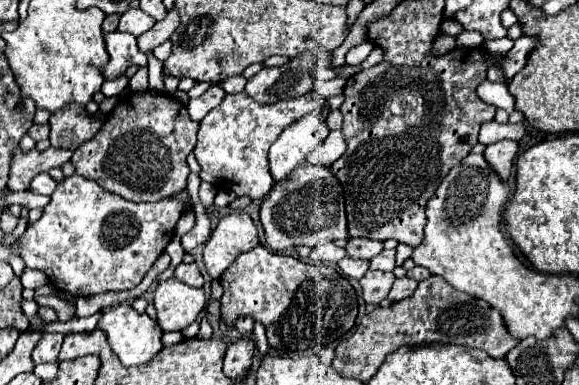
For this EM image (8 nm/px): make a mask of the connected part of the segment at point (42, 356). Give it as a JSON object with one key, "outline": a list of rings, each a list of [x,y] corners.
{"outline":[[[44,333],[44,339],[32,351],[32,361],[36,365],[38,363],[58,361],[58,353],[60,353],[60,347],[62,347],[62,339],[64,339],[64,335],[60,335],[60,333]]]}

